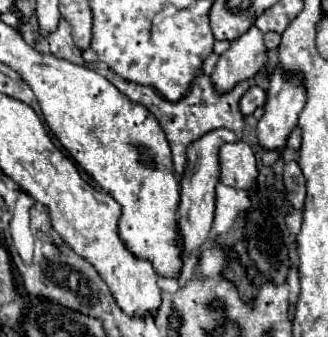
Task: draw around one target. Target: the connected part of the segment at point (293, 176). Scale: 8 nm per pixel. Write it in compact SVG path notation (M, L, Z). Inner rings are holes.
M294 161L284 165L284 189L286 189L286 197L292 203L292 207L302 211L304 197L306 197L306 181L304 181L304 175L302 175L298 163L294 163Z

